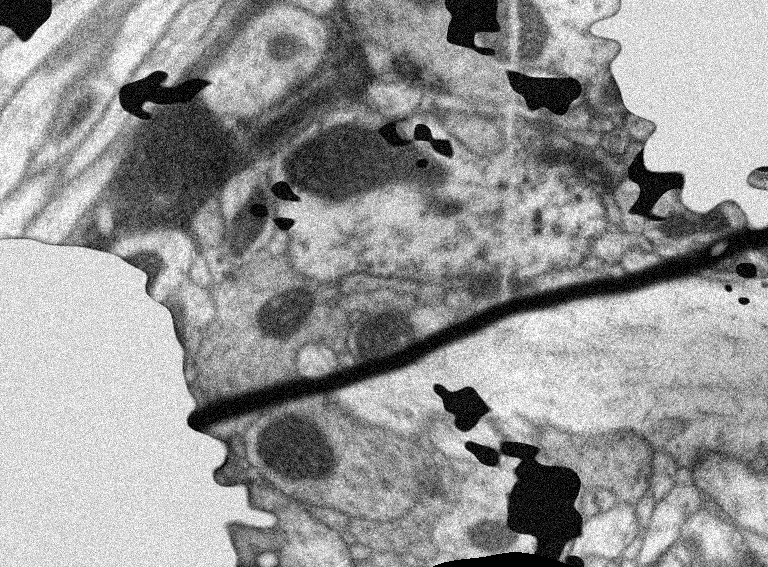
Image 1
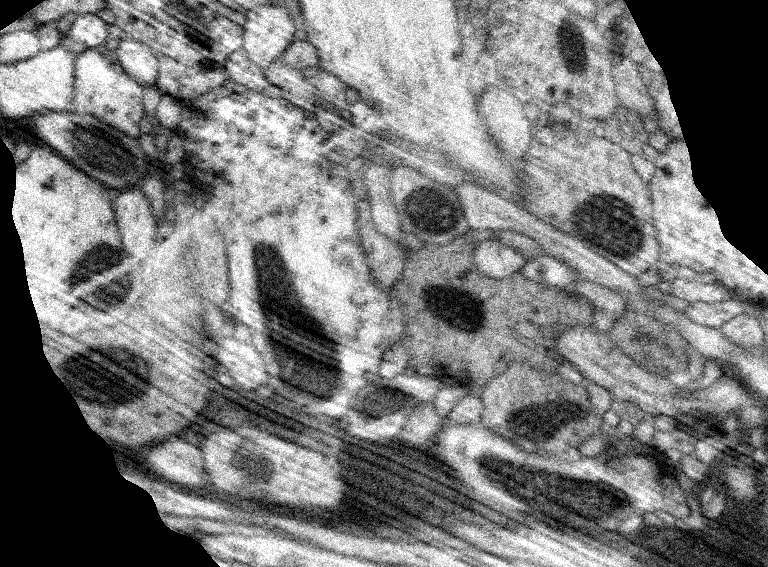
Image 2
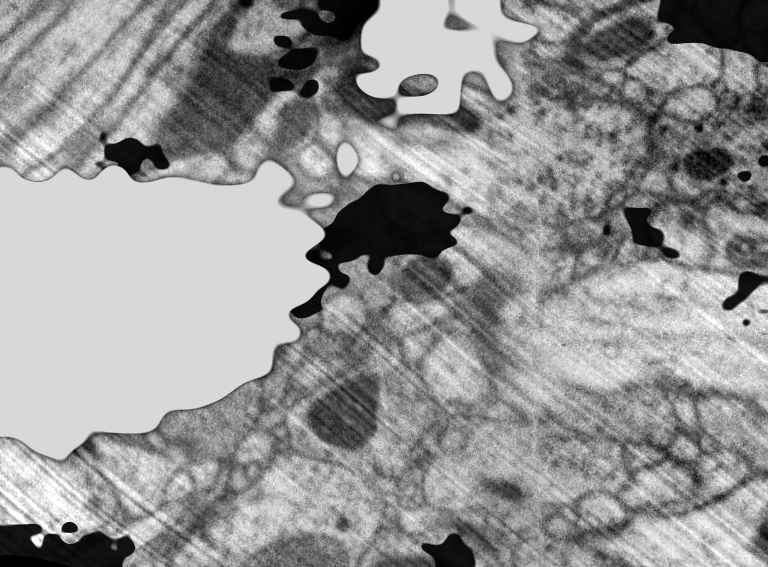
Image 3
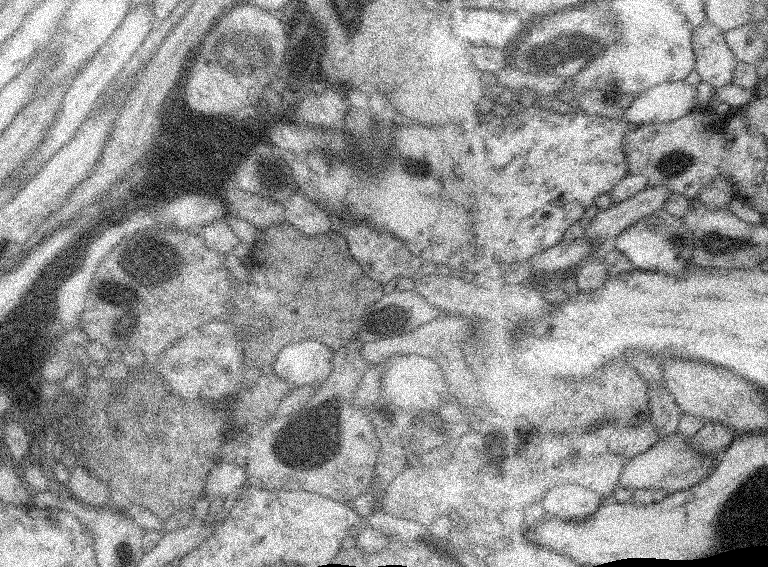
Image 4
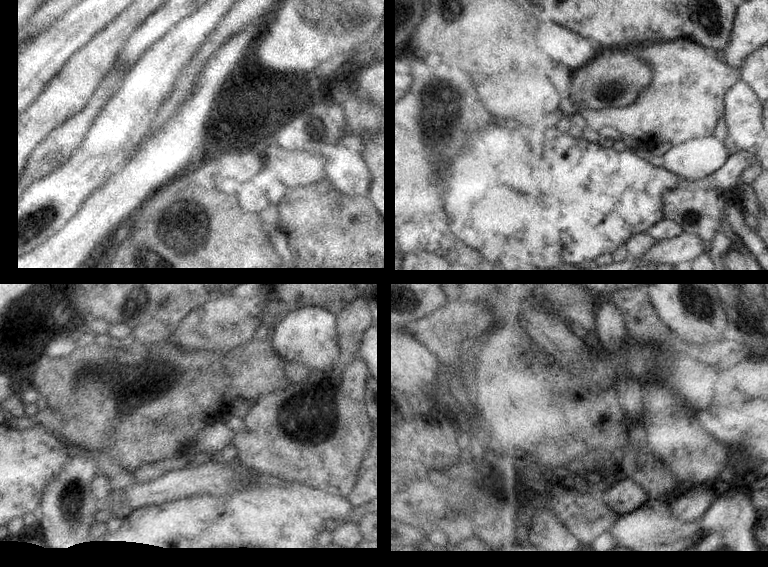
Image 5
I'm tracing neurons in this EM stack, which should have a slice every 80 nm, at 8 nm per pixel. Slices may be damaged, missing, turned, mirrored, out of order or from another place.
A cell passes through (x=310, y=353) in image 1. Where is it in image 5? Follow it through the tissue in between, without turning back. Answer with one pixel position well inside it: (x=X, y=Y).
(x=309, y=336)

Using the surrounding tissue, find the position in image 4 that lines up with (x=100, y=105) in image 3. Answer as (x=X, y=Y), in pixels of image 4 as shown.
(x=66, y=144)

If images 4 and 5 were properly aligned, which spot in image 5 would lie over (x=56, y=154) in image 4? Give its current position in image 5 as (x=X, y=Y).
(x=103, y=112)

